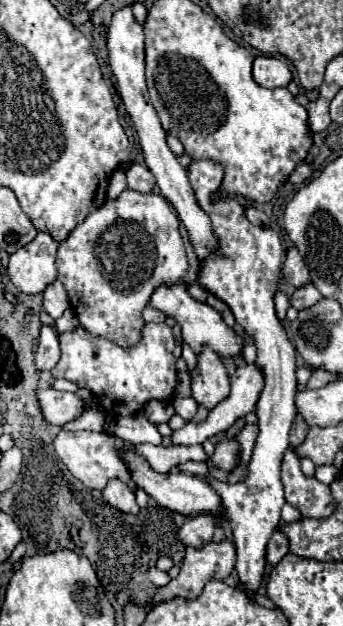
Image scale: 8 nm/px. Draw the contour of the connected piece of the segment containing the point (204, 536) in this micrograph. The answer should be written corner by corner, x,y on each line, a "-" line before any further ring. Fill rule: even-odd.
198,514
190,518
180,528
180,540
186,546
200,548
200,544
206,544
214,536
214,516
212,514

